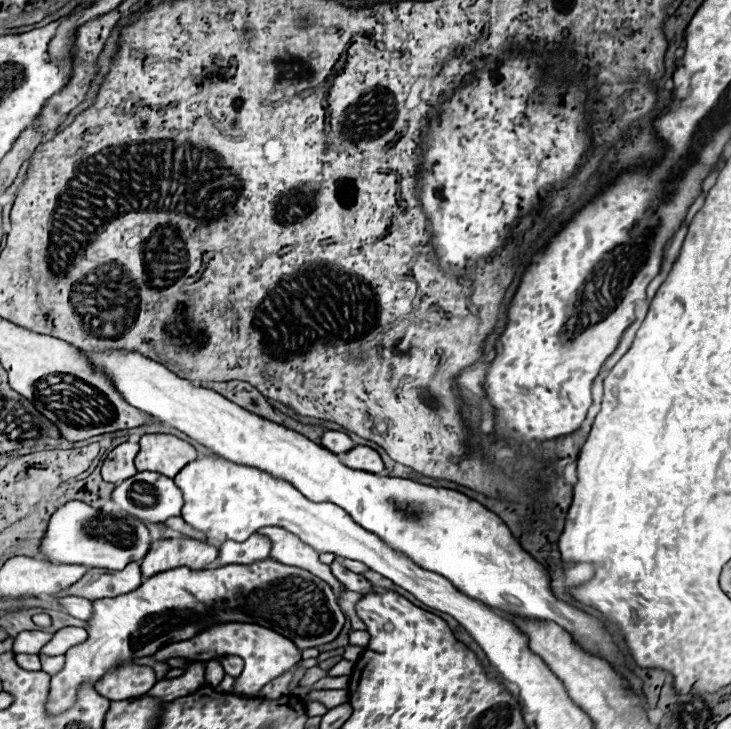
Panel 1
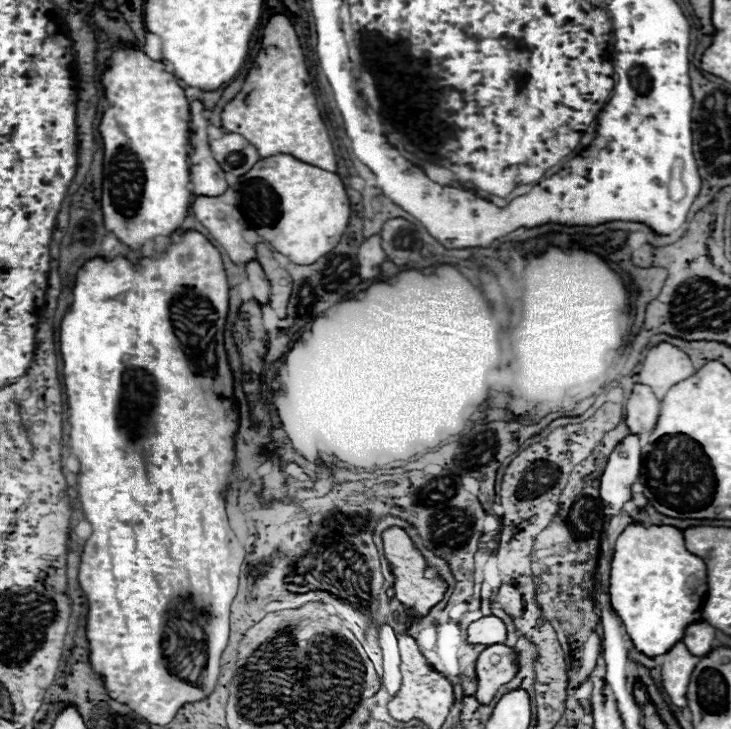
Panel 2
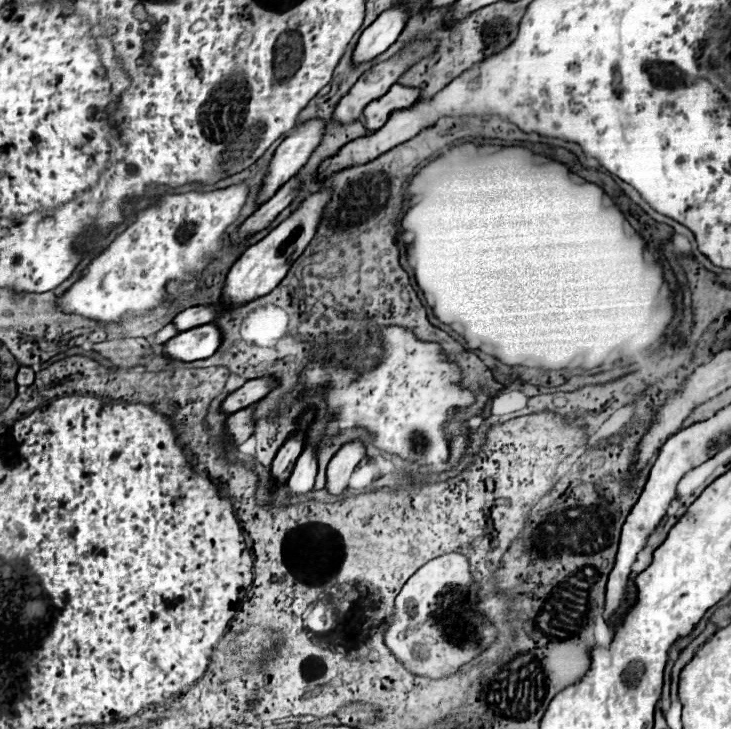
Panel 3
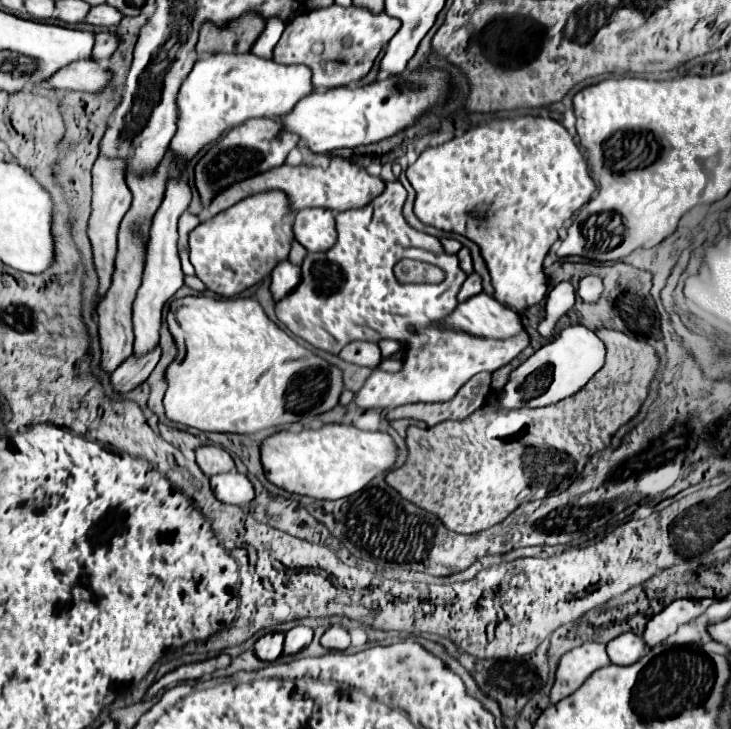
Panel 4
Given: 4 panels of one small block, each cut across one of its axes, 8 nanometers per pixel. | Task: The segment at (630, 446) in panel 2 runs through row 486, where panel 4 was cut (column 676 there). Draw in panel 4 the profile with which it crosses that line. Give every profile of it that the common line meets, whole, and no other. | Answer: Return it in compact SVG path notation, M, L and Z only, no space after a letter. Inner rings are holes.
M676 600L670 606L666 606L662 612L654 614L644 630L644 642L652 648L672 636L678 626L698 618L712 600Z

